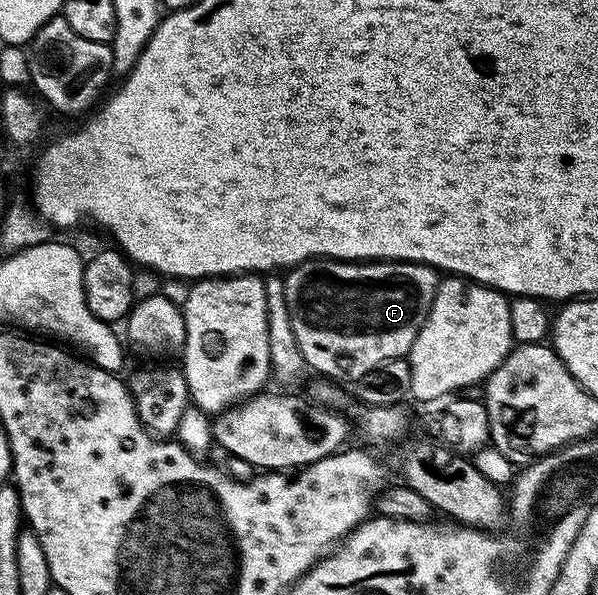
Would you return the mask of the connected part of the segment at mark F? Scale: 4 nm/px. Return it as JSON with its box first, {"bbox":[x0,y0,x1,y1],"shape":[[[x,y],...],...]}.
{"bbox":[284,258,441,384],"shape":[[[313,258],[311,262],[302,262],[298,266],[291,267],[284,278],[286,304],[290,308],[290,324],[294,324],[294,337],[298,339],[298,348],[302,348],[305,363],[311,369],[313,366],[318,373],[325,374],[328,380],[333,383],[348,382],[348,384],[354,384],[359,378],[366,376],[366,372],[378,368],[378,364],[405,357],[430,312],[432,301],[436,295],[436,286],[440,280],[441,275],[436,269],[417,262],[339,262],[336,258]]]}

